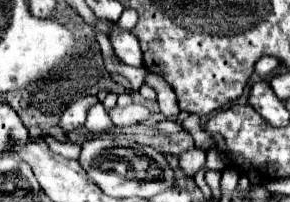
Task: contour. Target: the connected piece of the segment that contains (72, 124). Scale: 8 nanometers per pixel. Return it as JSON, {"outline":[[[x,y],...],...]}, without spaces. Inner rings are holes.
{"outline":[[[85,97],[85,99],[79,99],[77,103],[69,105],[65,109],[65,113],[61,115],[61,119],[59,119],[59,127],[65,133],[69,133],[69,131],[73,131],[77,127],[83,127],[85,125],[85,117],[87,117],[87,109],[91,105],[95,105],[95,103],[97,103],[97,97]]]}

